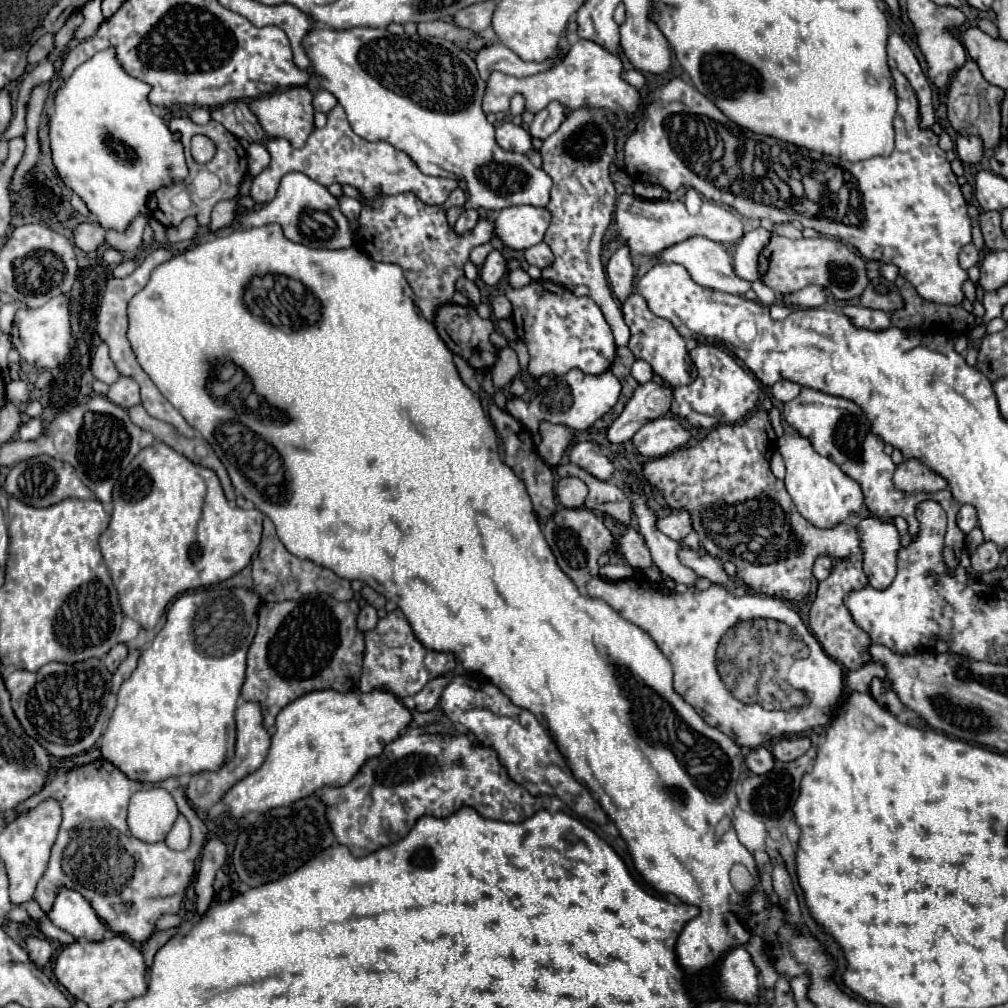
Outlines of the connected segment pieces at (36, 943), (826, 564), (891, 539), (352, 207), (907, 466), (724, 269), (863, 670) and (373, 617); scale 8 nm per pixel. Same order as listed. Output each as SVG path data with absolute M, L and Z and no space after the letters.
M27 936L25 939L25 948L31 961L35 962L40 968L43 968L54 954L51 941L43 936Z
M819 556L815 560L815 566L813 566L813 576L817 580L825 580L829 576L829 572L831 572L831 566L833 566L833 560L829 556Z
M857 516L857 534L861 540L863 570L873 588L887 588L895 578L895 556L899 550L899 532L889 520L877 516Z
M341 196L341 198L339 198L339 204L341 204L341 212L343 212L349 220L357 220L357 218L359 218L359 214L361 214L361 202L359 202L359 200Z
M911 458L905 460L897 466L895 476L893 476L895 488L903 492L913 492L913 490L943 490L947 488L947 480L927 468L921 460Z
M695 236L695 238L689 238L685 242L679 242L667 250L663 250L657 258L661 262L677 262L677 264L685 266L685 270L689 272L693 282L697 282L699 286L715 288L715 290L729 292L729 294L745 294L751 288L751 282L747 282L735 274L733 258L725 250L725 246L719 242L711 242L709 238L703 238L703 236Z
M879 662L861 666L859 670L849 670L845 674L845 686L851 692L869 692L873 678L885 678L885 668Z
M365 606L361 612L359 612L359 618L357 618L357 626L361 632L367 632L367 630L373 630L377 626L377 612L373 606Z

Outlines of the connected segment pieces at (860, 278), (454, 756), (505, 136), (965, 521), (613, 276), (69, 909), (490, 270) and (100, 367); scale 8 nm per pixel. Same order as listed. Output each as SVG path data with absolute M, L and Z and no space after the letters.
M773 234L771 242L759 254L759 274L761 280L775 290L775 294L793 294L809 284L817 284L827 288L837 300L859 298L869 282L865 274L865 262L861 260L861 256L851 252L841 240L827 236L791 240Z
M403 734L387 744L383 754L365 762L359 774L345 786L325 786L321 798L327 804L327 820L335 838L351 850L353 856L367 856L379 848L391 846L407 836L421 816L445 818L461 806L475 808L481 816L503 822L525 822L537 810L547 808L543 796L531 796L523 784L509 778L507 768L501 764L491 746L483 746L469 736L441 736L441 734Z
M503 122L497 126L497 144L505 150L529 152L531 150L531 134L513 122Z
M963 504L961 510L959 510L959 520L957 520L959 528L969 534L975 526L977 526L977 514L975 514L975 508L969 506L969 504Z
M621 246L607 264L607 278L613 294L623 302L633 290L633 262L629 256L629 248Z
M61 888L55 906L47 916L55 926L69 932L75 940L83 938L89 942L101 942L107 934L107 928L89 906L89 902L73 890Z
M491 250L491 254L487 256L487 260L481 266L481 278L483 278L485 284L495 286L497 282L501 282L505 270L507 270L507 262L501 256L501 252L499 250Z
M99 344L95 350L95 356L91 360L91 372L97 380L105 382L105 384L113 384L119 378L119 372L115 368L115 364L109 358L109 348L105 344Z

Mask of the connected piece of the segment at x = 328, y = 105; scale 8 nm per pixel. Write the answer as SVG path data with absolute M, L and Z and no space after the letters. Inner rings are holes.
M319 90L319 92L315 94L315 98L313 98L315 110L321 110L321 112L325 112L325 114L327 114L335 104L337 104L337 98L335 98L331 92L327 92L327 90Z

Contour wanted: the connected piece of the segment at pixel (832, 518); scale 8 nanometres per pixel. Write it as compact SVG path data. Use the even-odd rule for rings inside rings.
M785 430L777 440L777 450L787 466L787 492L791 494L791 500L803 518L819 528L831 528L859 514L863 508L861 486L853 478L847 478L847 474L843 474L843 470L839 470L831 458L817 454L807 438L803 438L799 432Z

